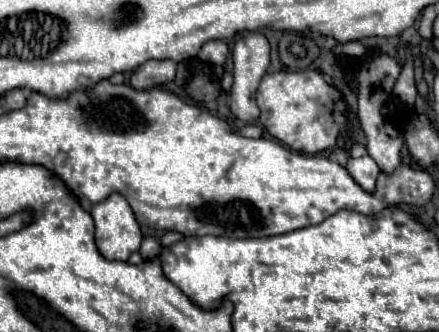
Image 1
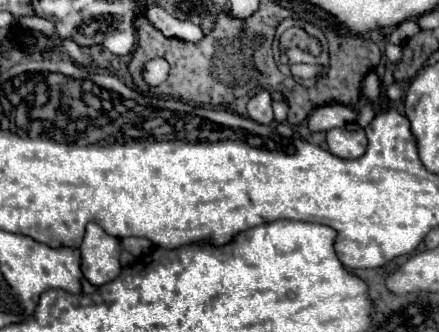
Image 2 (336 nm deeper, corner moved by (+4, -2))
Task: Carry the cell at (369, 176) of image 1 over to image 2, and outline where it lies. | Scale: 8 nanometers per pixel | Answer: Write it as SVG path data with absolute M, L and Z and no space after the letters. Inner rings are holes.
M348 122L342 128L332 128L326 132L328 148L340 158L360 158L366 152L364 128L356 122Z

